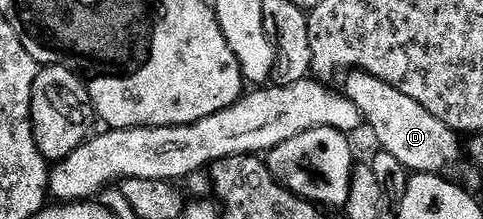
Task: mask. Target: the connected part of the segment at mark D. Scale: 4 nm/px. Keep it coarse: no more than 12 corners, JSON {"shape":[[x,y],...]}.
{"shape":[[391,83],[343,86],[384,152],[419,173],[463,157],[456,129]]}

